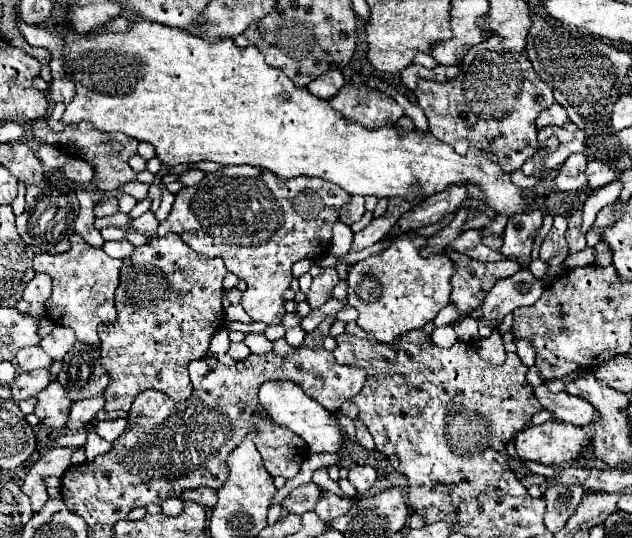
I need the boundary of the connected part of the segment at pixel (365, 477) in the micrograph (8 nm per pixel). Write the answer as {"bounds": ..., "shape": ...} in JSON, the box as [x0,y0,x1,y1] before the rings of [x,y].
{"bounds":[347,466,377,494],"shape":[[[353,466],[349,470],[349,476],[347,478],[357,488],[357,492],[363,494],[367,488],[371,488],[375,484],[377,474],[375,474],[375,470],[371,466]]]}

